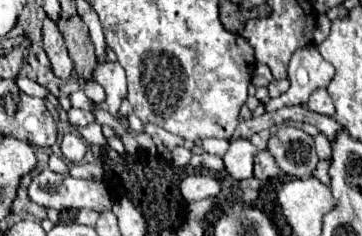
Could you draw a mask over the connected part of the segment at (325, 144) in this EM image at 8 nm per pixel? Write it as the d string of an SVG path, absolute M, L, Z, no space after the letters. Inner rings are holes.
M318 134L314 140L316 140L316 152L318 152L320 160L330 160L330 142L328 142L328 138Z

